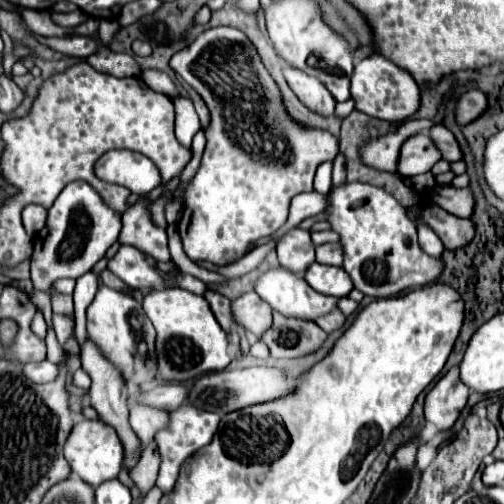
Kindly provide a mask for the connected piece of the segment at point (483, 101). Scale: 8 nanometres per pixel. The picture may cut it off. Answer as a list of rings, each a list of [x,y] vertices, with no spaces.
[[[479,90],[463,92],[463,94],[457,98],[457,104],[455,104],[455,122],[457,122],[457,126],[469,124],[469,122],[475,120],[485,108],[487,108],[487,98],[485,98],[485,94],[481,94]]]

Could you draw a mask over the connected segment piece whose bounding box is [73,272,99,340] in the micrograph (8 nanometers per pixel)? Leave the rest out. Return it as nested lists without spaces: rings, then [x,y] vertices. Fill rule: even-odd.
[[[87,272],[85,276],[77,278],[77,286],[75,286],[75,294],[73,294],[77,340],[85,340],[85,336],[87,336],[87,330],[85,330],[85,310],[93,302],[95,292],[99,288],[99,280],[97,278],[99,276],[95,272]]]

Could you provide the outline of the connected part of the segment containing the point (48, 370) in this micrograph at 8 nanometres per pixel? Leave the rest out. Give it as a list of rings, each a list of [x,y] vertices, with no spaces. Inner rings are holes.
[[[49,360],[31,362],[25,364],[25,376],[29,376],[29,380],[35,384],[45,384],[45,382],[53,382],[59,376],[59,368]]]

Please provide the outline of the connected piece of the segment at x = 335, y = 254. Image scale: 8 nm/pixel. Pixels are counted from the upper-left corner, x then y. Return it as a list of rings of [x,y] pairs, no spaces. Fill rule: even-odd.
[[[321,244],[315,248],[317,262],[329,266],[341,266],[341,246],[339,244]]]

